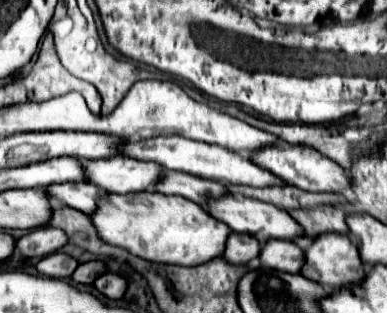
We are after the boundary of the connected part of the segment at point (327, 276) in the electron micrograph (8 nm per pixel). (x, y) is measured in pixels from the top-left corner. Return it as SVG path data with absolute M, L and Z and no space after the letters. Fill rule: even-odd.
M324 234L306 250L306 264L302 274L318 284L340 290L348 284L360 284L366 268L360 260L358 248L344 234Z

